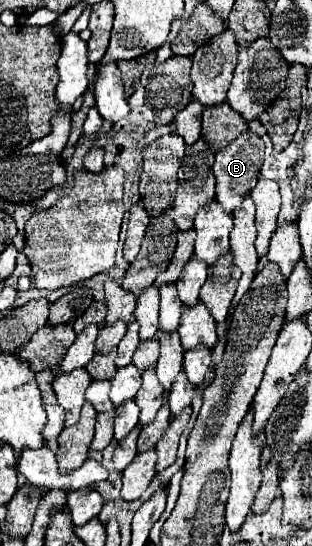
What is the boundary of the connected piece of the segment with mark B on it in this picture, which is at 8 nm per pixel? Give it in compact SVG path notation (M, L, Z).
M252 130L242 132L232 144L216 152L216 162L214 162L216 200L222 204L222 208L226 208L226 212L234 212L242 204L244 196L248 196L250 190L256 186L262 162L264 162L264 142Z

